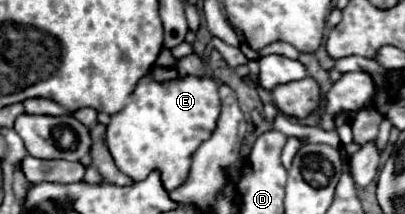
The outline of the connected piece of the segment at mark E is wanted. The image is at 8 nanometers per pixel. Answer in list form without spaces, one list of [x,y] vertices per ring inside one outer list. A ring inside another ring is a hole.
[[[145,74],[129,96],[127,106],[111,116],[107,124],[107,146],[115,166],[131,180],[145,180],[153,170],[161,172],[161,182],[167,192],[179,188],[189,178],[191,156],[213,134],[221,102],[217,82],[213,78],[177,76],[157,82]]]

